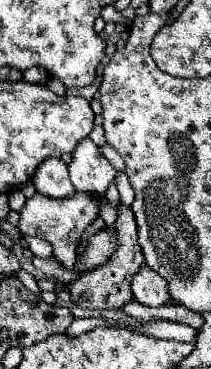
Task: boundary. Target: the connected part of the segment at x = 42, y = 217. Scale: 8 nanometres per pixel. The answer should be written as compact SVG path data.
M77 191L73 197L67 197L67 199L53 199L53 197L35 193L31 199L27 199L17 227L25 235L35 235L49 241L55 257L61 261L63 267L69 269L69 263L77 261L75 249L79 245L79 237L97 217L99 217L99 197L95 197L93 193Z

